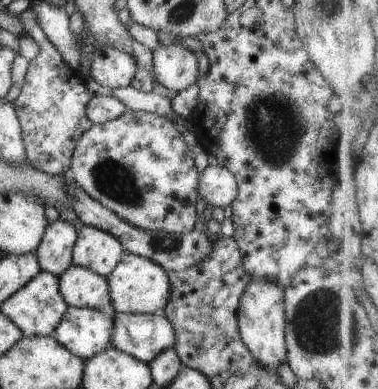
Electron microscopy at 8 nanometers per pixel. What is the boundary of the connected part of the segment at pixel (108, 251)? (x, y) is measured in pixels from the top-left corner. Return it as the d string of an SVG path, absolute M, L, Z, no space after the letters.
M82 224L73 244L72 262L107 277L125 252L122 243L113 234Z

